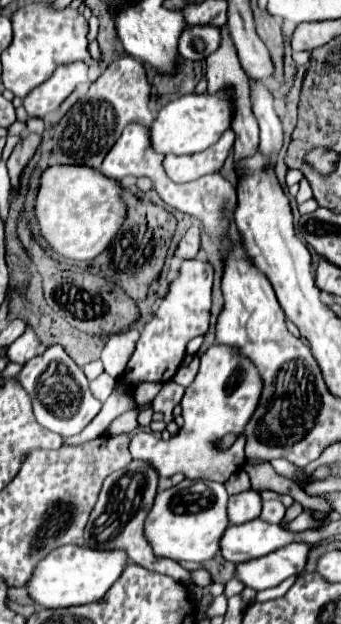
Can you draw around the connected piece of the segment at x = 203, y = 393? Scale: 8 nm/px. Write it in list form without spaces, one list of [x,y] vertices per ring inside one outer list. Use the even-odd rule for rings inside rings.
[[[211,345],[201,353],[201,365],[195,381],[185,389],[181,399],[183,407],[183,427],[177,437],[163,441],[153,433],[137,433],[129,445],[133,459],[147,461],[159,477],[171,477],[175,473],[185,473],[189,479],[209,479],[225,483],[233,473],[241,471],[245,465],[245,425],[251,421],[263,391],[263,379],[249,357],[241,355],[239,349],[229,345]],[[227,433],[235,433],[237,439],[227,451],[217,451],[213,441]]]

